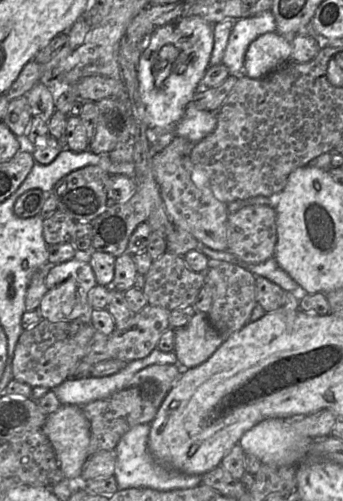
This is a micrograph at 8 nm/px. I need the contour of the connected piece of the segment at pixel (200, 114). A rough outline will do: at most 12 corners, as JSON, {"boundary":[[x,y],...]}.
{"boundary":[[189,103],[173,133],[195,144],[212,133],[216,112]]}

